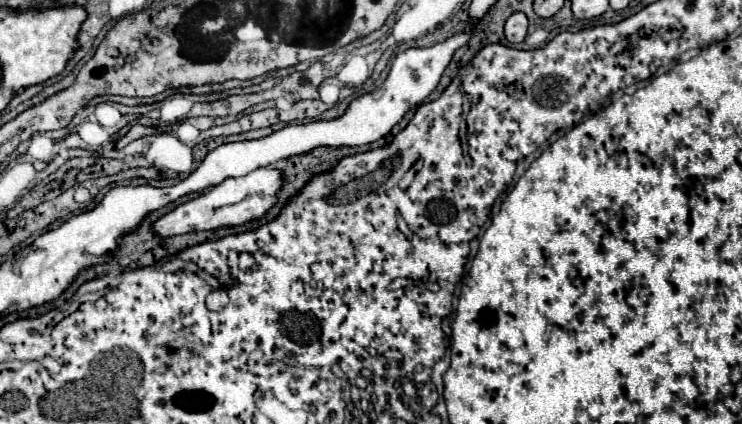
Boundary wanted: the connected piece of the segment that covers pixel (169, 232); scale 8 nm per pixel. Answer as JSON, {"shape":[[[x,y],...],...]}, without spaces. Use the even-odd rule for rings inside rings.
{"shape":[[[276,166],[258,168],[246,176],[240,178],[226,178],[220,186],[214,186],[212,190],[200,194],[194,200],[188,200],[186,204],[180,204],[166,216],[162,216],[154,230],[160,236],[174,236],[174,234],[188,234],[196,230],[216,230],[224,226],[244,226],[252,220],[260,220],[278,200],[278,192],[284,186],[284,172]]]}

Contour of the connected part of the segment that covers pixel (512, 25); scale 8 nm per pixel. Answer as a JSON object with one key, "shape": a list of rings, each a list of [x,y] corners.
{"shape":[[[514,12],[504,26],[504,36],[508,42],[522,42],[528,30],[528,18],[520,12]]]}

